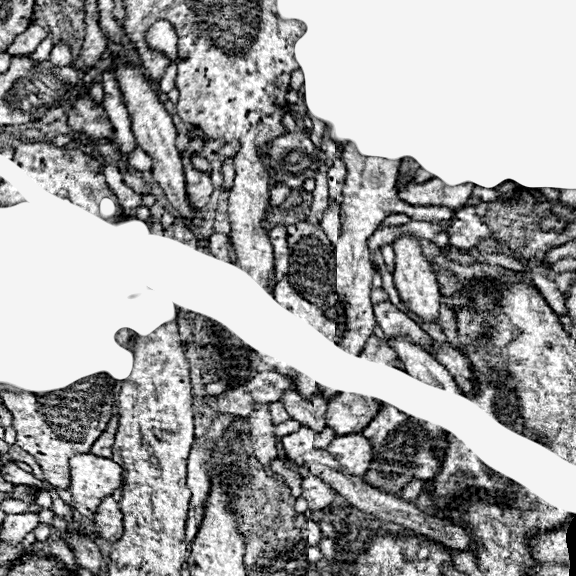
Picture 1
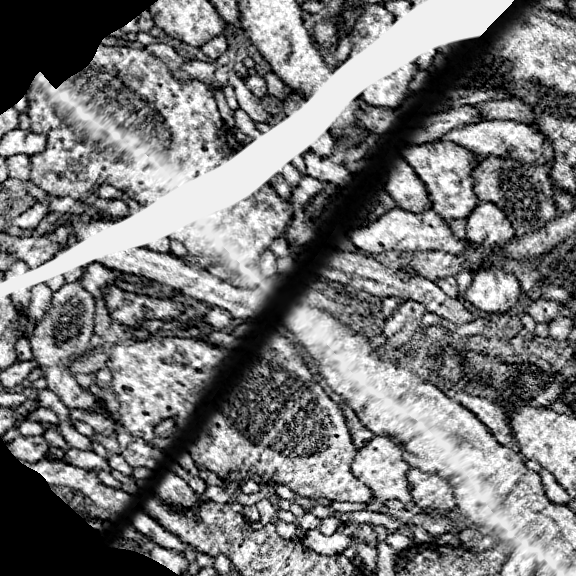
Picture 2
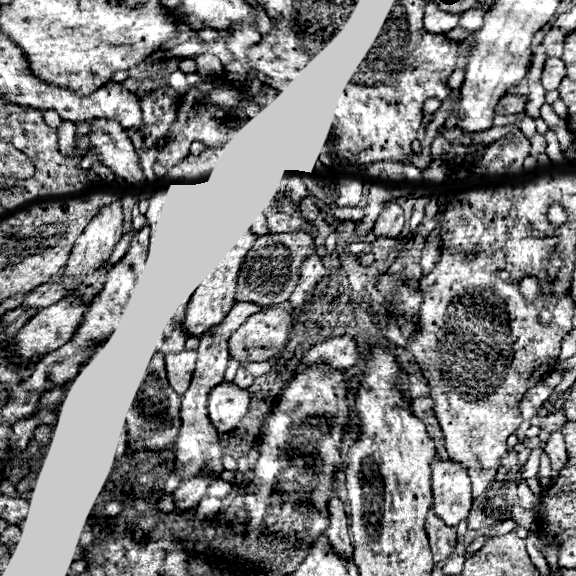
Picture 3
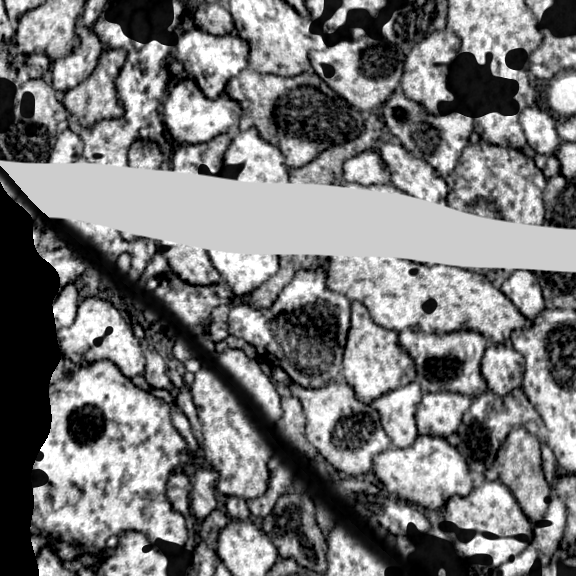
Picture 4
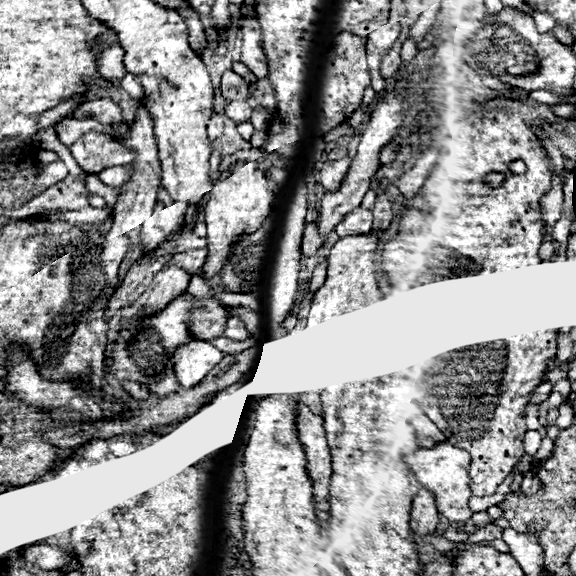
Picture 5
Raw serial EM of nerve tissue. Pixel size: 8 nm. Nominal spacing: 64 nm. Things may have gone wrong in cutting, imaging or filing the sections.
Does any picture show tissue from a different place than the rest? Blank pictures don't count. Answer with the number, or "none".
4

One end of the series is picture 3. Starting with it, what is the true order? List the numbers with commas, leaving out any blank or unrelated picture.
3, 2, 1, 5

